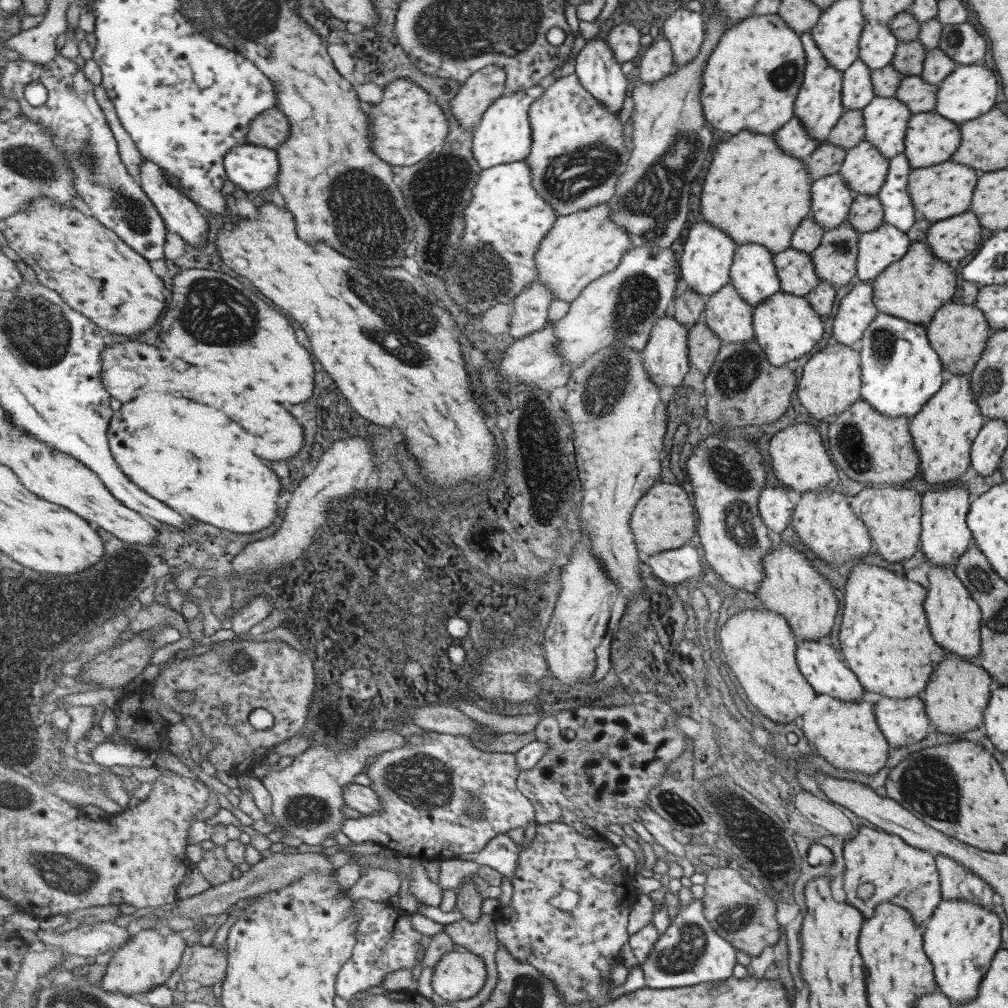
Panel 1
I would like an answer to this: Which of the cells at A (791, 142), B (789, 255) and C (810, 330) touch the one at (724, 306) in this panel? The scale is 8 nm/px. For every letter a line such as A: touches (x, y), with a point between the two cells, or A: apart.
A: apart
B: apart
C: touches (752, 323)

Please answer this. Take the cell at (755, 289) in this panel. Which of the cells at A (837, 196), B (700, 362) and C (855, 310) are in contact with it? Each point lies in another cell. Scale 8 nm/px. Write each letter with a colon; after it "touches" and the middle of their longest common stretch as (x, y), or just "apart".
A: apart
B: apart
C: apart

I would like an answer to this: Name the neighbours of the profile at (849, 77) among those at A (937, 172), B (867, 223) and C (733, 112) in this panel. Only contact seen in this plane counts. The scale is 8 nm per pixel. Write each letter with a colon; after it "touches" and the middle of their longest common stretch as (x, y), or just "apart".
A: apart
B: apart
C: apart

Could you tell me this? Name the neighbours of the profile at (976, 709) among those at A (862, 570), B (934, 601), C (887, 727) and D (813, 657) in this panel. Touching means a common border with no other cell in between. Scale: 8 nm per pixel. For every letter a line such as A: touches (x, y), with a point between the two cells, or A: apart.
A: touches (932, 672)
B: touches (960, 657)
C: touches (923, 708)
D: apart

